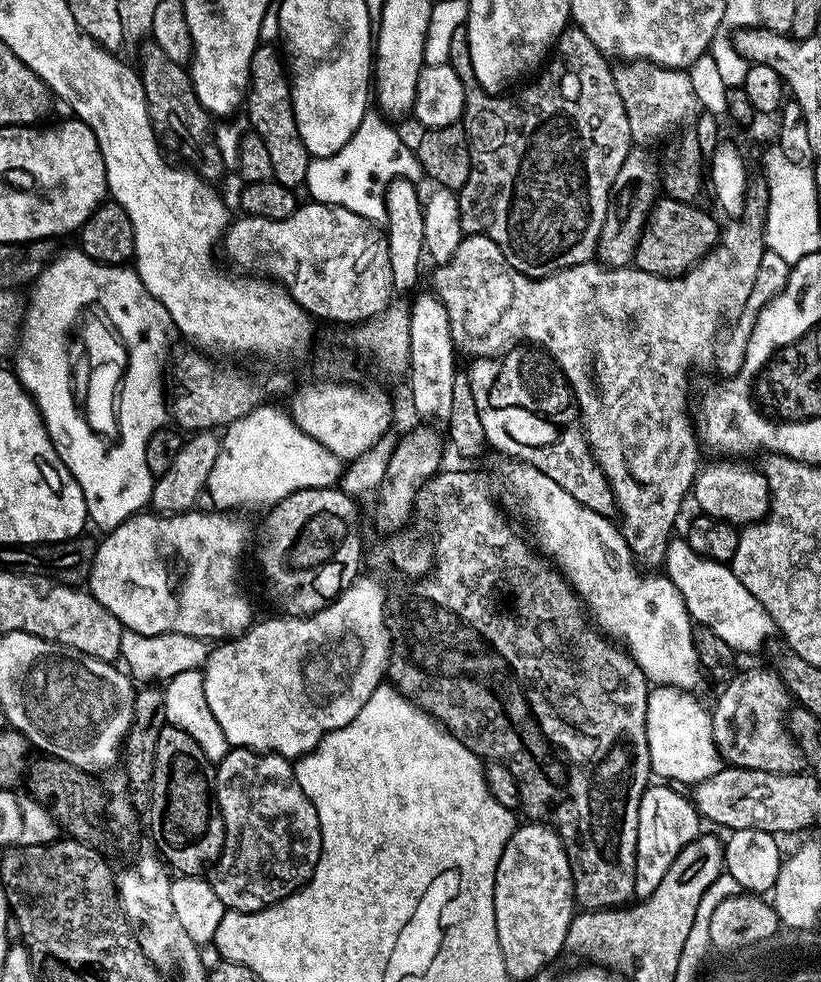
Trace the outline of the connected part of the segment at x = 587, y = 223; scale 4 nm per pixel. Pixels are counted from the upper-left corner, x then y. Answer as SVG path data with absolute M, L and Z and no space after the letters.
M569 26L557 38L546 67L535 77L535 80L537 79L536 84L529 83L527 86L524 86L529 86L529 88L521 87L519 89L521 92L517 96L512 96L513 94L493 94L481 90L479 82L476 81L472 73L467 27L454 30L454 38L450 41L448 63L451 64L452 69L458 74L458 78L462 78L462 86L466 94L462 127L468 136L470 158L472 159L468 181L464 183L463 188L459 189L458 192L462 230L466 234L473 236L488 236L504 251L504 257L510 262L510 266L514 266L514 270L518 270L527 276L535 276L537 278L551 276L552 273L561 272L564 268L573 268L579 264L589 263L596 256L596 243L602 234L602 224L606 222L608 200L612 197L612 183L618 174L618 169L622 167L622 162L626 162L628 153L634 147L630 134L630 124L626 118L626 110L623 109L622 99L619 98L618 88L615 86L614 68L610 63L609 57L600 52L598 46L594 46L594 42L590 42L590 38L586 38L586 34L582 34L580 28Z

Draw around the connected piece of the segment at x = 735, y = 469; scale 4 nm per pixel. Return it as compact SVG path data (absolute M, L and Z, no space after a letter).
M716 458L713 464L705 463L696 473L696 483L691 495L696 496L696 504L705 516L713 516L728 524L747 526L764 519L768 507L772 505L772 495L763 471L747 468L736 458Z

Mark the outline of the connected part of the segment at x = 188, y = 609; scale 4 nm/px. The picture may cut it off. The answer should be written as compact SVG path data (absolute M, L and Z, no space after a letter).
M219 510L200 511L180 512L176 516L165 516L163 514L147 514L148 516L144 516L145 514L137 514L131 516L128 520L123 520L119 526L111 529L105 535L108 537L104 541L101 539L97 543L94 566L92 567L92 573L88 575L87 591L91 592L93 598L103 608L110 610L110 614L114 614L114 618L118 618L120 625L127 629L127 631L146 634L147 636L177 632L178 634L190 634L199 640L224 642L229 638L243 636L253 623L252 604L244 597L244 592L240 589L240 559L243 558L244 551L248 548L248 539L251 536L253 539L254 532L248 529L247 522L240 517L243 515L229 514Z

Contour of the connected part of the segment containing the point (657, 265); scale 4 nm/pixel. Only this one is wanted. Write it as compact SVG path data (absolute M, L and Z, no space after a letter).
M664 198L652 209L636 247L635 267L655 276L682 276L718 243L721 225L692 202Z

